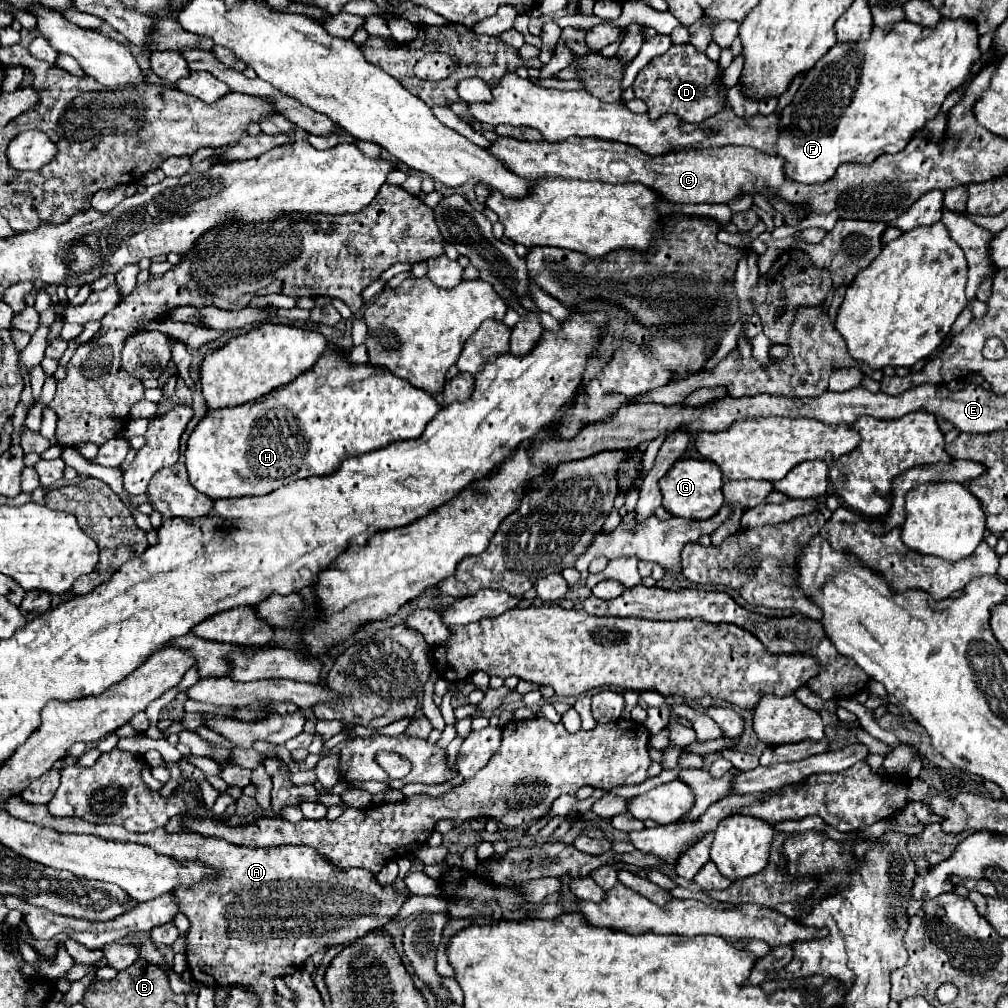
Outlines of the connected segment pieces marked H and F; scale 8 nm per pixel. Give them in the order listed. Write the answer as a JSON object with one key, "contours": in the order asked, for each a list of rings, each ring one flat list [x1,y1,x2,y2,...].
{"contours":[[[327,350,309,372,295,378,289,386,277,388,257,402,209,410,187,442,185,466,193,488,213,500,263,496,281,488,281,484,291,484,309,476,333,474,349,456,373,452,397,440,419,438,437,412,437,400,425,390,369,364,351,366,347,358,337,358,337,352]],[[943,18,937,30,903,20,891,30,873,28,867,42,833,46,833,50,829,50,817,62,817,66,805,74,793,102,781,114,781,136,775,142,775,150,785,160,785,176,793,182,817,184,831,180,843,162,871,164,881,154,901,152,909,138,913,138,913,134,919,132,925,122,937,116,947,94,965,82,973,62,981,56,977,42,979,34,971,22,965,22,963,18]]]}

